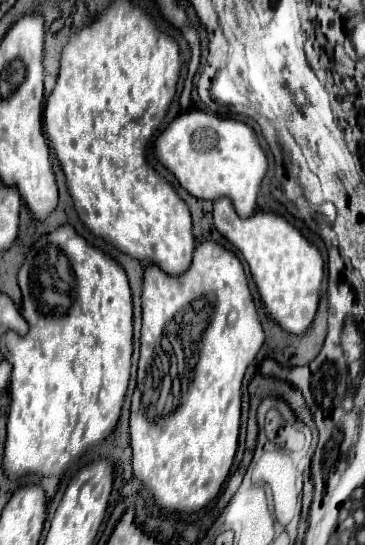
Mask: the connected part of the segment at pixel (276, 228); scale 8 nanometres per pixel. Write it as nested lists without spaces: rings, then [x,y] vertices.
[[[228,198],[214,202],[214,226],[234,244],[246,258],[260,298],[268,314],[290,334],[304,334],[318,310],[320,286],[324,276],[324,260],[286,218],[272,212],[256,212],[250,218],[240,218]]]

